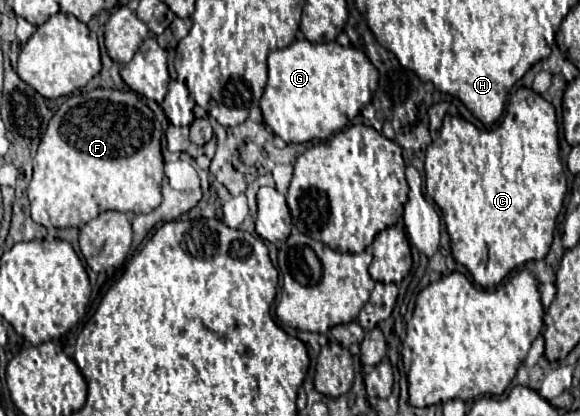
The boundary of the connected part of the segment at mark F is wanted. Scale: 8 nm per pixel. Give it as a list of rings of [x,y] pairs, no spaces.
[[[96,88],[86,94],[74,94],[52,116],[46,134],[40,140],[38,154],[34,158],[34,176],[28,184],[28,200],[32,220],[46,228],[70,228],[84,226],[102,212],[134,212],[146,214],[160,206],[160,184],[164,178],[164,160],[160,152],[162,126],[154,112],[146,106],[136,92]]]

